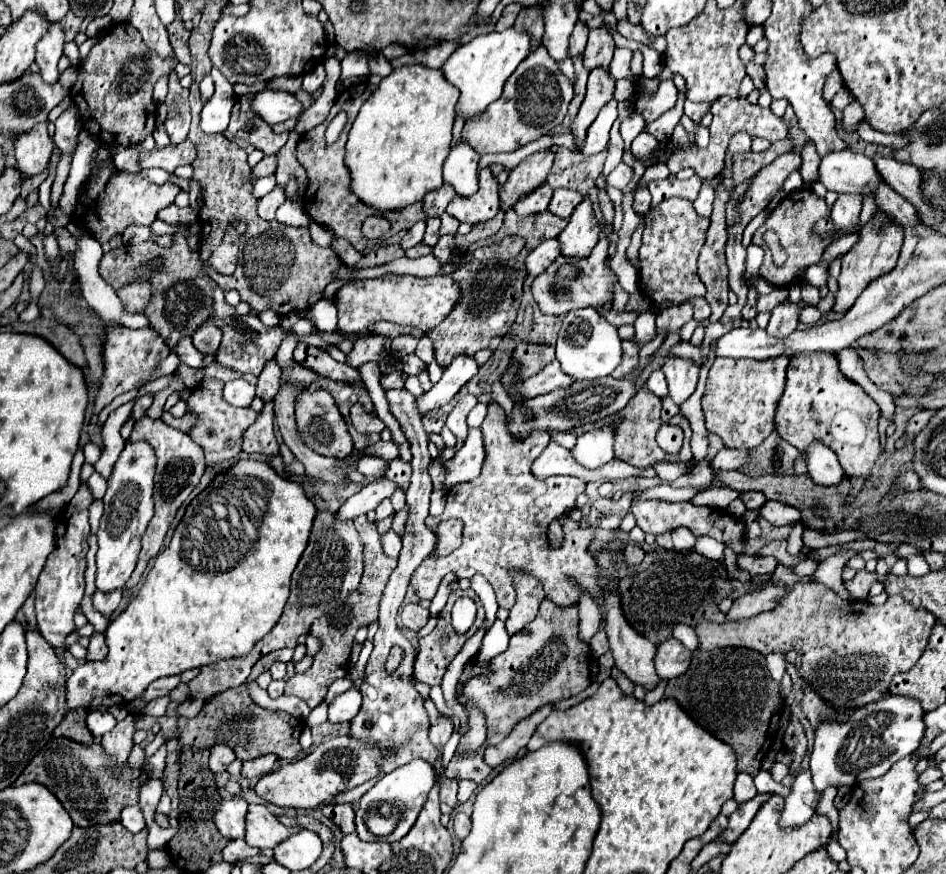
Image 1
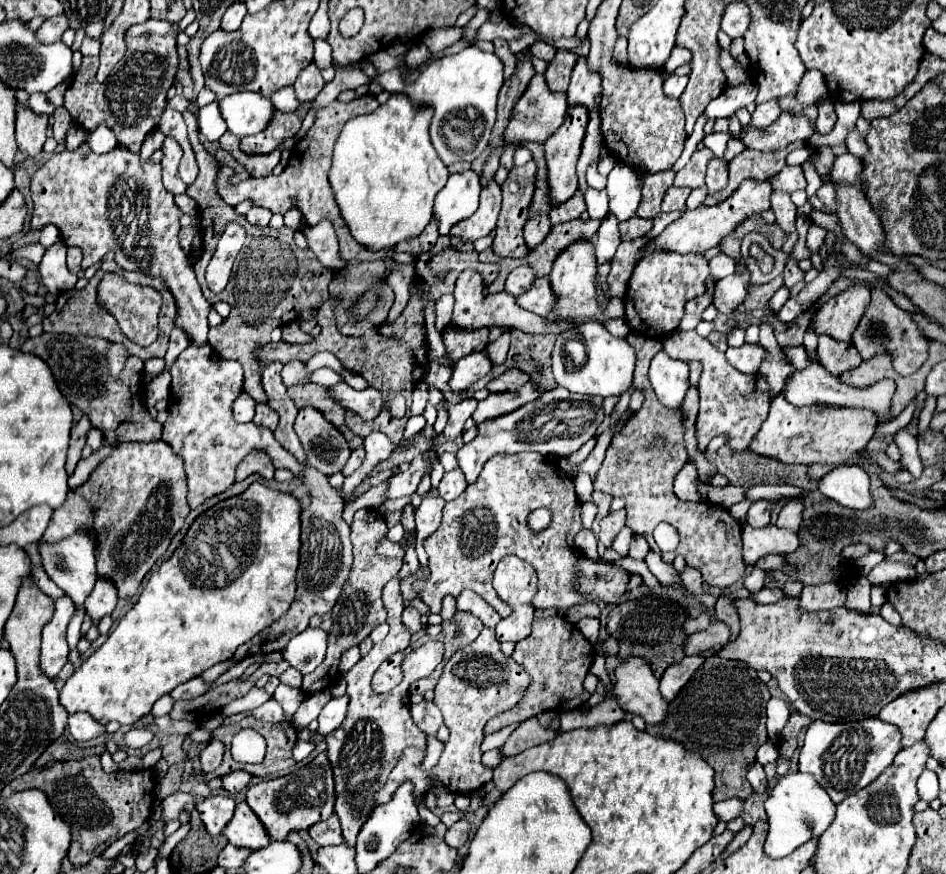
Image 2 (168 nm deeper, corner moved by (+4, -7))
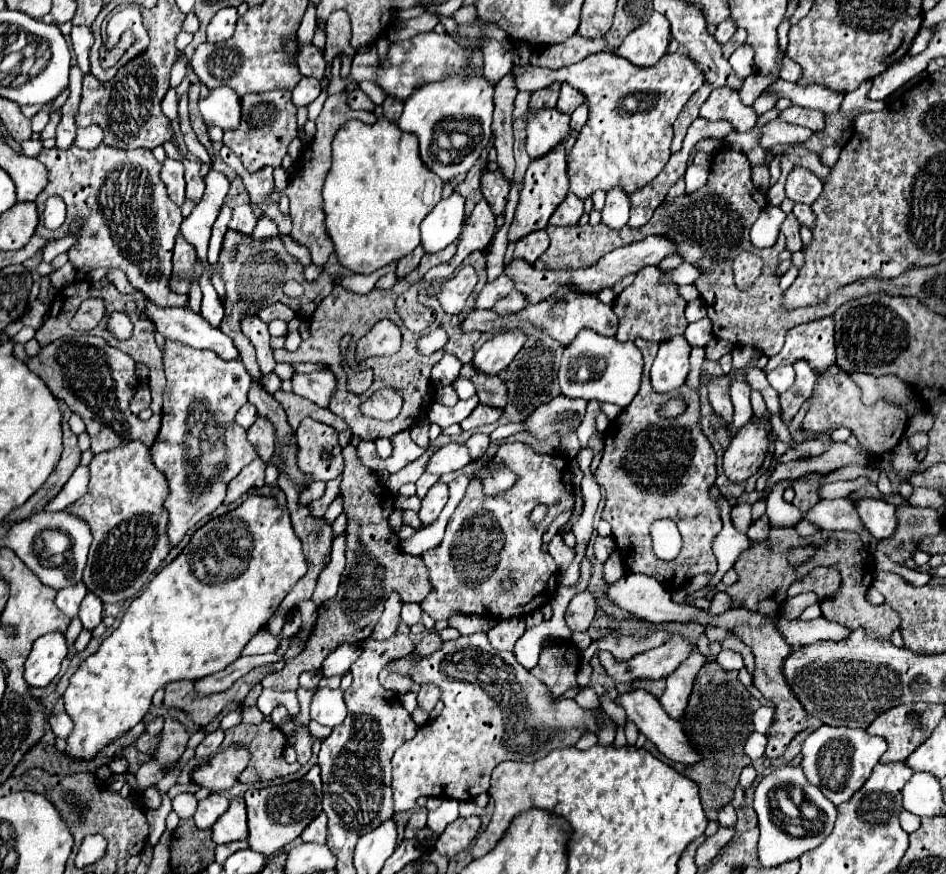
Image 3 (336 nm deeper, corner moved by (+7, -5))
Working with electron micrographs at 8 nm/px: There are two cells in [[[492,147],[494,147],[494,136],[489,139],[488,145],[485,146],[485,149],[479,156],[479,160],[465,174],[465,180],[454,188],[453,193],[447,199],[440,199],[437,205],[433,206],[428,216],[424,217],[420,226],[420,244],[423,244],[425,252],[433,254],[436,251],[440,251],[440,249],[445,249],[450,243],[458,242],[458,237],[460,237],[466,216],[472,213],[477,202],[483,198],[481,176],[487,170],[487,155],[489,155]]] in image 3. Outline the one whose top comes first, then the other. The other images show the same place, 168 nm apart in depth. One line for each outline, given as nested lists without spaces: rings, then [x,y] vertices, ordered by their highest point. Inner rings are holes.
[[[494,136],[489,139],[488,145],[485,146],[485,149],[479,156],[479,160],[477,160],[469,172],[465,174],[465,180],[454,188],[455,191],[465,197],[466,216],[472,213],[477,202],[481,201],[483,198],[481,190],[481,176],[484,171],[487,170],[487,155],[489,155],[489,151],[492,147],[494,147]]]
[[[454,190],[447,199],[440,199],[433,206],[420,226],[420,244],[425,252],[433,254],[450,243],[458,242],[466,219],[465,204],[465,197]]]

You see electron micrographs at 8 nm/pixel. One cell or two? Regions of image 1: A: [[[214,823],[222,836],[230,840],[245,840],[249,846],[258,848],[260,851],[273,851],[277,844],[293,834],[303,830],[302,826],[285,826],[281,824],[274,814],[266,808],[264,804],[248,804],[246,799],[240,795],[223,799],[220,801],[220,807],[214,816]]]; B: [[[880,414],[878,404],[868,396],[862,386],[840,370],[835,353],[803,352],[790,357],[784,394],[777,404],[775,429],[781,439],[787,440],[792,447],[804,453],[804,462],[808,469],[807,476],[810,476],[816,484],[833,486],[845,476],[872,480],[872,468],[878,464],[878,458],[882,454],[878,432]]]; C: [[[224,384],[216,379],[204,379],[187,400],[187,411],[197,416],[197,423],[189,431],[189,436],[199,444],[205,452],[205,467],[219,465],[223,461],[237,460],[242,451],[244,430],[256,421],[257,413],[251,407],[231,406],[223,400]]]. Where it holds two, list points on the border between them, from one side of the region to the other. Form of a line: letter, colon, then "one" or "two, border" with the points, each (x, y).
A: two, border (249, 805), (245, 816), (244, 838)
B: two, border (801, 451), (812, 440), (820, 440), (837, 455), (839, 464), (846, 475)
C: one

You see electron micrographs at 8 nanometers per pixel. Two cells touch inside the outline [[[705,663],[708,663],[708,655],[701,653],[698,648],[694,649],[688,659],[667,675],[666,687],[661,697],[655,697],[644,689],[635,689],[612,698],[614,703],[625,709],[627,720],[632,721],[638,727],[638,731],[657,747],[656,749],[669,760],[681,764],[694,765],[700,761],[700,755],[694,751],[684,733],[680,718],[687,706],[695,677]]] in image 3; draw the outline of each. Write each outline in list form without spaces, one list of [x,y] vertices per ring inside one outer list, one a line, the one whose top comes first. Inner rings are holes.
[[[697,648],[675,671],[667,675],[665,690],[658,699],[669,716],[680,720],[691,695],[695,677],[705,663],[708,663],[708,655]]]
[[[635,689],[635,691],[628,691],[623,695],[616,696],[612,700],[619,707],[625,709],[627,720],[632,721],[638,727],[638,731],[645,735],[657,747],[656,749],[668,757],[669,760],[687,765],[694,765],[700,761],[700,755],[690,745],[680,720],[674,719],[666,713],[661,703],[659,703],[658,697],[647,690]]]

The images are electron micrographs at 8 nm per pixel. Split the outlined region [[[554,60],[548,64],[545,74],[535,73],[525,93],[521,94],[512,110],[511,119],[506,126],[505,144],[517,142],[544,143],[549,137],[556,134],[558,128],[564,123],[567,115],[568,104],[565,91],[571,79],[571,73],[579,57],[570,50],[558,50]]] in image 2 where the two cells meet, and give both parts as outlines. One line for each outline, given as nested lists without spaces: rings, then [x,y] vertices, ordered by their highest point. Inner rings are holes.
[[[558,50],[553,59],[544,74],[545,86],[553,92],[565,92],[579,57],[570,50]]]
[[[535,73],[525,93],[521,94],[512,110],[511,119],[506,126],[505,144],[517,142],[544,143],[549,137],[556,134],[558,128],[564,123],[568,110],[567,97],[565,92],[553,92],[545,86],[544,74]]]

